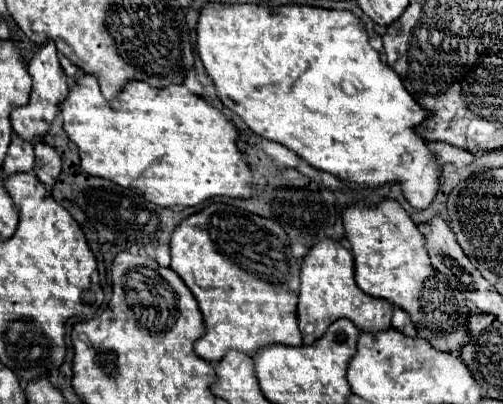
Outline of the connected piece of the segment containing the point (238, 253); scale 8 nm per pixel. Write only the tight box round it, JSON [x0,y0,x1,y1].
[171,204,301,364]

